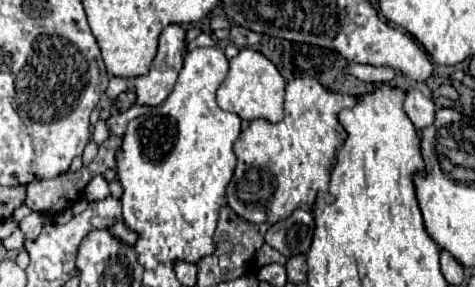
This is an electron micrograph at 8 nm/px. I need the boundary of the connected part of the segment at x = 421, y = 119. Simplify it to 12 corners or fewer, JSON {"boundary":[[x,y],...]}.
{"boundary":[[419,89],[405,93],[403,109],[415,127],[435,121],[435,103]]}

